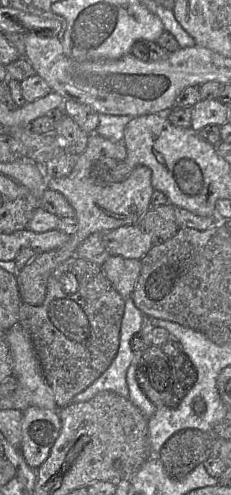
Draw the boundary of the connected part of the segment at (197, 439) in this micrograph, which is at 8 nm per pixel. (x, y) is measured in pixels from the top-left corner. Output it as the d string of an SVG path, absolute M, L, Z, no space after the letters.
M183 429L163 444L157 456L170 477L182 479L212 456L215 441L212 432Z

